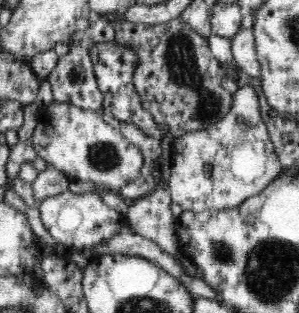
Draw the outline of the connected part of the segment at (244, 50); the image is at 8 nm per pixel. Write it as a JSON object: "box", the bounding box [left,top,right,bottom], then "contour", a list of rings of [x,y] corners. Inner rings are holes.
{"box":[231,27,261,78],"contour":[[[241,27],[231,39],[231,50],[234,61],[241,67],[241,71],[246,73],[246,76],[252,78],[261,76],[253,28]]]}

